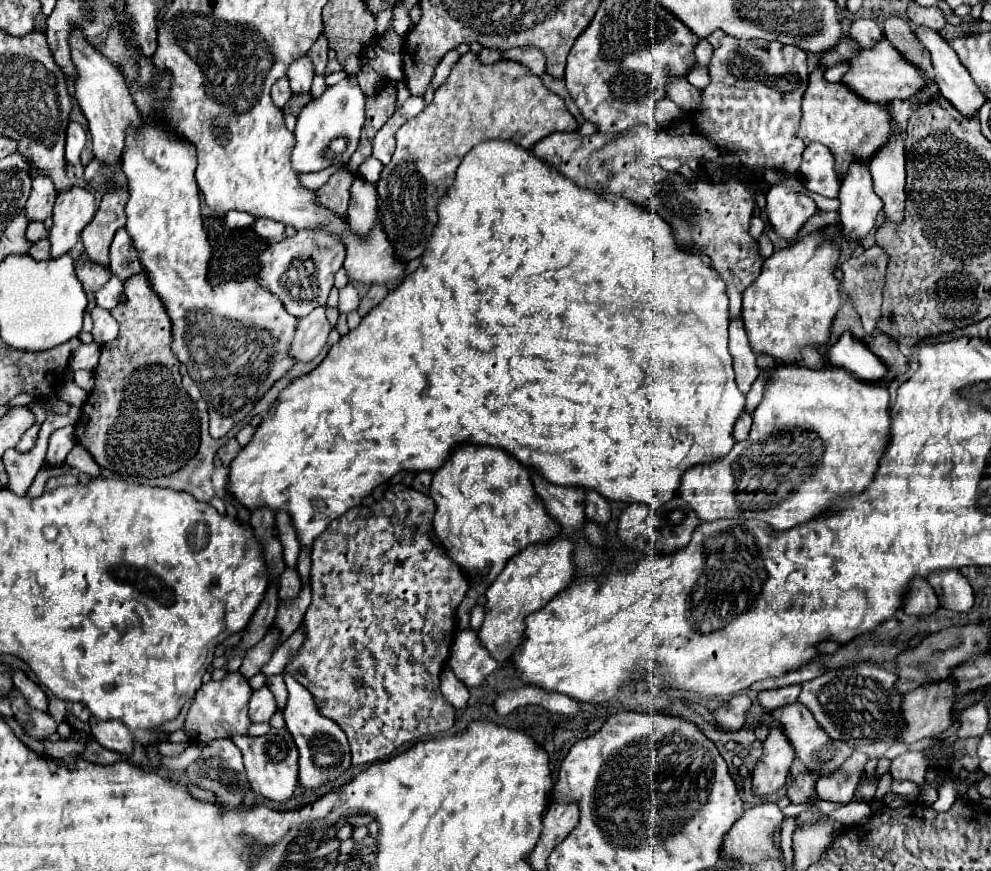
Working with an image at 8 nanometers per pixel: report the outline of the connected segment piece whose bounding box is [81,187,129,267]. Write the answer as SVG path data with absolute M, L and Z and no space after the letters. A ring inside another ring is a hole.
M119 187L107 189L93 221L81 233L81 239L83 239L83 245L85 245L85 255L99 265L109 267L111 239L113 239L117 229L125 227L127 197L129 195Z

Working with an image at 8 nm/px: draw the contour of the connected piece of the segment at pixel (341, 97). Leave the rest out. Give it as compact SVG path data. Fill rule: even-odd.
M345 77L333 87L327 87L325 93L317 99L313 99L309 105L303 107L303 111L297 117L297 127L293 131L295 135L295 147L291 153L291 165L297 173L313 173L327 169L335 163L347 163L357 149L357 143L361 141L361 129L365 123L365 95L357 83L355 77ZM343 141L343 151L333 151L333 143Z

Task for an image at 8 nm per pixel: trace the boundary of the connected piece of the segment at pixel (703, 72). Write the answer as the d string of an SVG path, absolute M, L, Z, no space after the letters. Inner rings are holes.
M693 67L689 73L687 73L687 81L697 87L697 89L705 89L709 85L709 71L707 67Z

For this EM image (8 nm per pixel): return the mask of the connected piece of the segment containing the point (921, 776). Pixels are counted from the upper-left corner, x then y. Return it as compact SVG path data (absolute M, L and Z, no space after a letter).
M907 751L903 755L897 755L889 765L889 775L897 781L913 781L923 783L927 773L927 759L925 753L919 751Z

